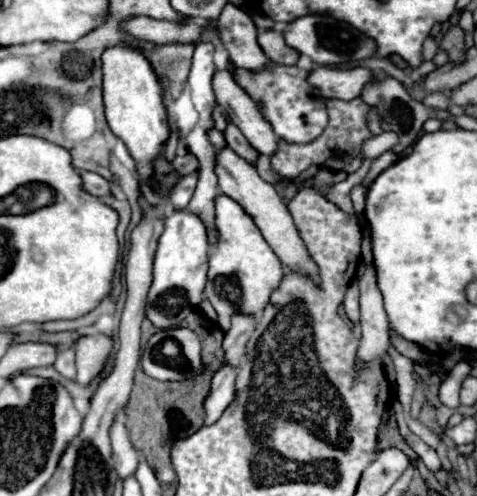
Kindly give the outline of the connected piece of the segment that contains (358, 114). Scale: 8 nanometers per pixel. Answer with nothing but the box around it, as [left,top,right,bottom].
[272,98,370,182]

